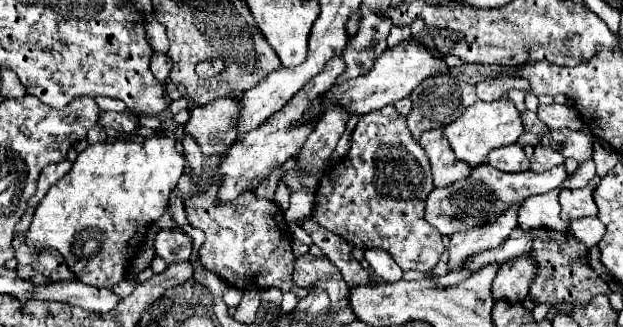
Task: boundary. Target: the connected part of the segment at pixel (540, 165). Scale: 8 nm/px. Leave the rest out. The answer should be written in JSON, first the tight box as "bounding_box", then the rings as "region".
{"bounding_box":[530,146,564,172],"region":[[[536,146],[534,154],[530,156],[530,170],[532,172],[544,172],[550,170],[558,164],[564,162],[564,156],[560,156],[560,152],[552,150],[552,148],[544,148],[544,146]]]}

